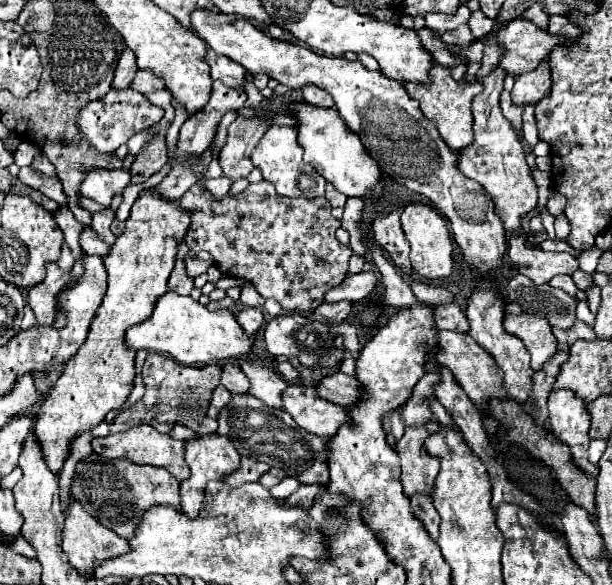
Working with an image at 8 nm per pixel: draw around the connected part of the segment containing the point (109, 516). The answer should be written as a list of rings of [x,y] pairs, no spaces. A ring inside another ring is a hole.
[[[88,459],[78,465],[72,489],[82,507],[92,513],[96,521],[106,525],[108,529],[114,529],[114,533],[122,539],[132,539],[136,535],[138,521],[152,505],[172,505],[176,511],[182,511],[178,495],[180,483],[170,477],[166,469],[156,469],[150,465],[132,465],[130,461],[100,463]]]

